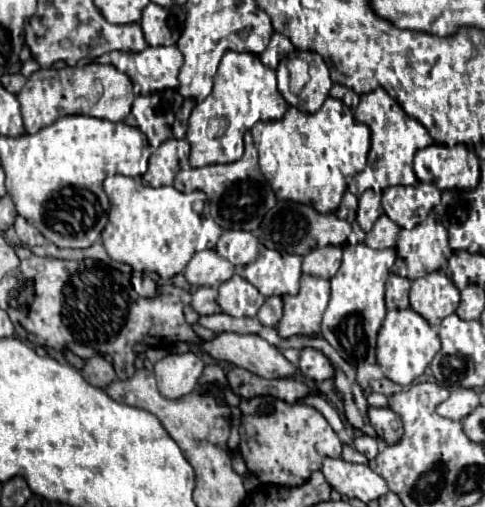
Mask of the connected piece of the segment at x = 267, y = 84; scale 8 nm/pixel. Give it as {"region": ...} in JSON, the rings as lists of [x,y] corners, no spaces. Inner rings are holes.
{"region":[[[227,51],[219,63],[219,71],[215,75],[215,85],[211,95],[199,103],[187,127],[187,141],[191,145],[191,167],[205,167],[215,163],[233,163],[243,155],[243,135],[249,131],[257,121],[271,121],[281,119],[287,111],[287,101],[277,91],[275,71],[261,63],[261,59],[253,53],[235,53]],[[219,117],[227,119],[227,127],[223,135],[209,137],[211,123]]]}

